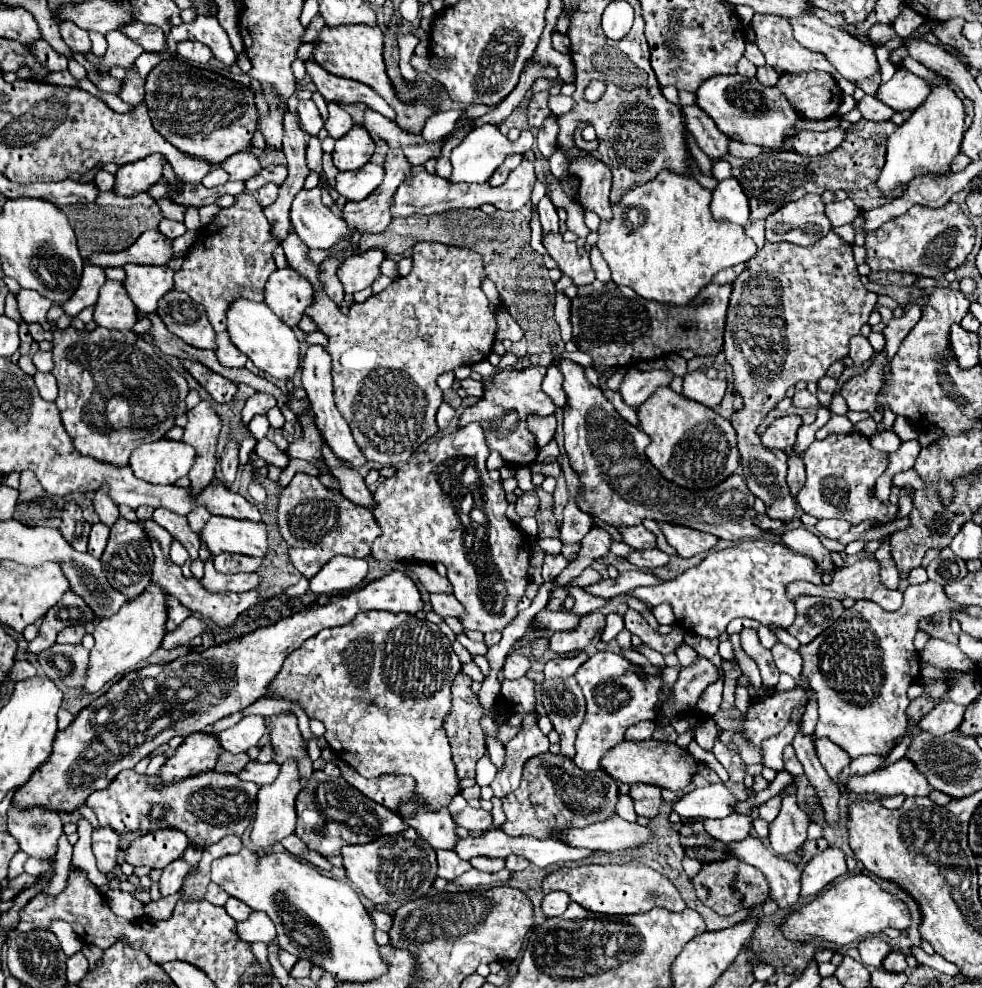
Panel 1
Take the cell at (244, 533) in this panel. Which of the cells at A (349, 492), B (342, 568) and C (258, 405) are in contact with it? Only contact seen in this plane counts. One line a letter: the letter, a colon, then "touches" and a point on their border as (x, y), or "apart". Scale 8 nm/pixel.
A: apart
B: apart
C: apart

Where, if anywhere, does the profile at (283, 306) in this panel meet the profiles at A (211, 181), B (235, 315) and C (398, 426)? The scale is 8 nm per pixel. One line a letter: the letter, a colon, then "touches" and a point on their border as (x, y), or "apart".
A: apart
B: touches (277, 315)
C: touches (308, 281)

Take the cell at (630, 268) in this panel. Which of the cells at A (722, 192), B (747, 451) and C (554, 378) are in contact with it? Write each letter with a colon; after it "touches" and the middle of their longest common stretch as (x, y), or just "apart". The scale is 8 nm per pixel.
A: touches (719, 219)
B: touches (752, 256)
C: apart

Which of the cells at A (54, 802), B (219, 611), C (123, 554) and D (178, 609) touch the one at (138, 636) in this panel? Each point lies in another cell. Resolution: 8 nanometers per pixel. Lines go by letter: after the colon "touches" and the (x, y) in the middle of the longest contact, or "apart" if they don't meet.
A: touches (132, 670)
B: touches (161, 586)
C: touches (142, 591)
D: touches (167, 613)

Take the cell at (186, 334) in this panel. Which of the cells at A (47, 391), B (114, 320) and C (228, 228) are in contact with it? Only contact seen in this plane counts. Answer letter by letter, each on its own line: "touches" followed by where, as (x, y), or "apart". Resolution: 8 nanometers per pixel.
A: apart
B: apart
C: touches (199, 304)

